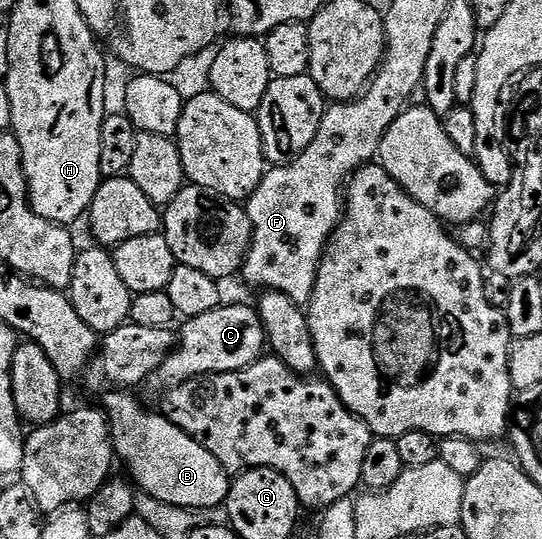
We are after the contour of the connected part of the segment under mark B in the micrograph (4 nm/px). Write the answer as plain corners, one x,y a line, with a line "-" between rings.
108,391
104,397
104,402
102,402
102,408
105,413
108,414
108,424
112,427
112,447
117,458
120,457
124,460
124,465
126,468
132,472
131,480
135,482
138,486
139,492
148,493
153,496
154,499
161,500
162,503
173,504
174,507
188,508
195,510
203,509
219,509
223,506
224,500
228,497
228,487
230,484
230,474
224,470
222,463
218,463
218,459
214,459
214,455
210,455
210,451
206,451
206,447
202,447
202,443
198,443
190,435
186,435
186,431
179,429
176,424
169,419
169,417
164,416
163,412
156,411
156,413
151,413
150,410
144,409
144,405
136,397
131,397
131,392
128,391

